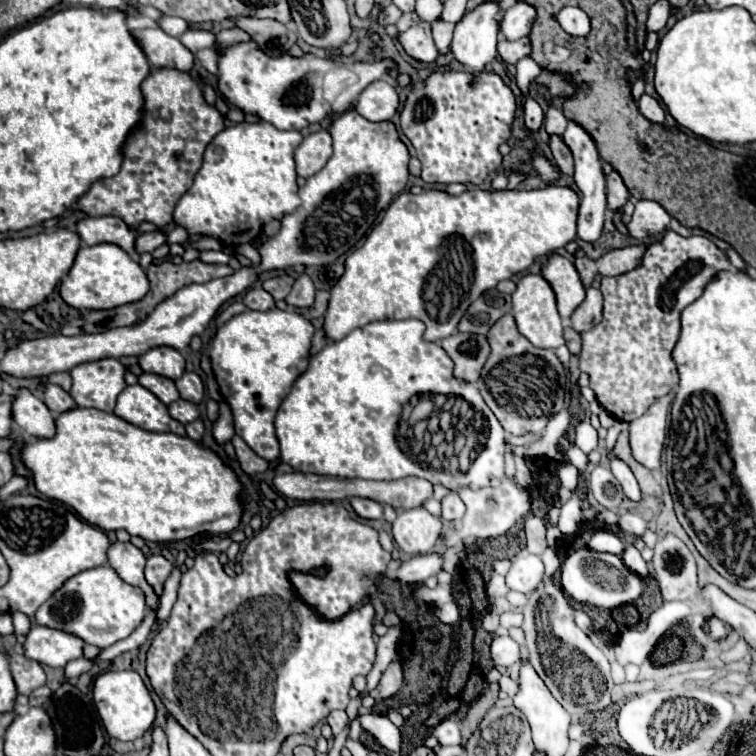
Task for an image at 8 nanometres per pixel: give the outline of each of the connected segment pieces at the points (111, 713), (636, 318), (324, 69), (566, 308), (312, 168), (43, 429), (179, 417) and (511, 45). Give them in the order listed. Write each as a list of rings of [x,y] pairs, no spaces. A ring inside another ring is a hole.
[[[106,671],[98,675],[98,679],[94,681],[92,695],[98,715],[110,737],[116,737],[120,741],[134,741],[142,737],[154,723],[156,717],[154,701],[136,671]]]
[[[666,231],[660,243],[652,243],[646,251],[642,269],[618,275],[602,277],[600,291],[604,295],[604,319],[594,329],[582,333],[580,369],[590,375],[590,387],[602,407],[620,421],[634,421],[658,399],[674,389],[680,381],[672,351],[680,337],[680,315],[692,305],[706,285],[720,273],[730,269],[730,261],[722,249],[718,249],[708,237],[692,235],[682,237],[674,231]]]
[[[188,29],[180,37],[180,41],[190,51],[204,47],[222,49],[222,53],[218,55],[218,93],[242,113],[256,115],[276,129],[304,129],[310,123],[320,123],[326,115],[344,113],[372,81],[378,81],[398,69],[394,59],[344,65],[328,57],[318,57],[314,53],[304,53],[302,57],[292,57],[290,53],[270,57],[252,39],[220,47],[216,35],[202,29]],[[332,71],[338,71],[338,87],[326,85],[326,75]]]
[[[550,255],[550,261],[542,269],[542,275],[546,277],[546,281],[550,281],[554,293],[556,293],[558,313],[564,319],[570,319],[572,313],[576,311],[576,307],[586,299],[586,289],[580,281],[580,275],[578,275],[574,263],[560,255]]]
[[[322,129],[318,133],[304,137],[304,141],[294,153],[296,173],[300,177],[312,177],[326,165],[330,155],[332,155],[332,137],[328,131]]]
[[[28,389],[16,393],[12,417],[30,437],[50,439],[56,433],[56,415],[50,413],[44,401]]]
[[[178,399],[178,401],[174,401],[174,403],[168,405],[168,411],[170,411],[170,415],[172,415],[178,423],[182,423],[182,425],[198,419],[198,409],[196,409],[196,405],[190,403],[190,401]]]
[[[522,37],[516,41],[502,39],[498,43],[498,57],[502,57],[506,63],[518,63],[522,57],[530,55],[530,51],[532,51],[530,37]]]

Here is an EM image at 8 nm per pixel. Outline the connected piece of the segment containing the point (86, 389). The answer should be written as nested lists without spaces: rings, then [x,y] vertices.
[[[102,359],[76,365],[72,375],[70,395],[78,407],[94,407],[106,413],[114,411],[116,397],[126,387],[126,367],[118,359]]]

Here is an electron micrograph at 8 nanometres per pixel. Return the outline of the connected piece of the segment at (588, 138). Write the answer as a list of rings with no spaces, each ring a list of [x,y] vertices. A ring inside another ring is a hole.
[[[570,121],[566,133],[562,135],[564,143],[570,147],[572,155],[574,155],[574,165],[576,165],[576,173],[574,173],[574,181],[580,189],[580,211],[578,211],[578,237],[584,241],[596,241],[602,233],[602,225],[604,225],[604,215],[608,209],[608,201],[606,201],[606,179],[604,179],[604,171],[602,171],[602,159],[596,147],[596,141],[592,139],[592,135],[578,123]]]

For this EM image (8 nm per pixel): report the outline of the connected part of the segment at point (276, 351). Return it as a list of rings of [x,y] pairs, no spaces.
[[[252,311],[232,317],[224,323],[210,345],[212,369],[222,393],[234,415],[236,433],[246,445],[266,461],[280,459],[278,439],[274,435],[274,413],[290,393],[292,383],[308,369],[314,325],[294,311]]]

